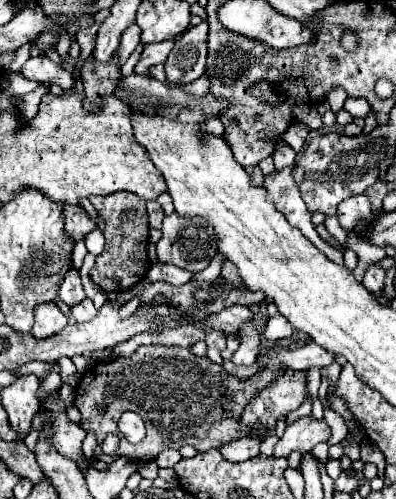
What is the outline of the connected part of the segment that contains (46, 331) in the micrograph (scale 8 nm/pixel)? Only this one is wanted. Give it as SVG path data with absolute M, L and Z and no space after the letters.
M54 302L42 304L36 310L36 322L32 328L32 336L34 338L50 338L54 334L58 334L60 330L66 328L66 316L60 312L60 308Z

